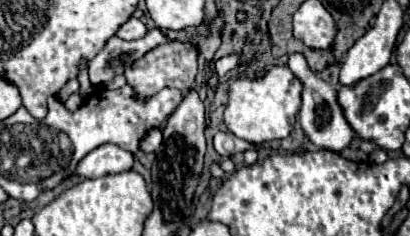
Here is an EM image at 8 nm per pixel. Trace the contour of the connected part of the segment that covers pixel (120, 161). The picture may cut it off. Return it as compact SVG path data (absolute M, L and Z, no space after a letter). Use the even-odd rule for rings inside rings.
M101 145L79 163L74 175L95 179L107 173L121 173L133 167L133 153L117 145Z

